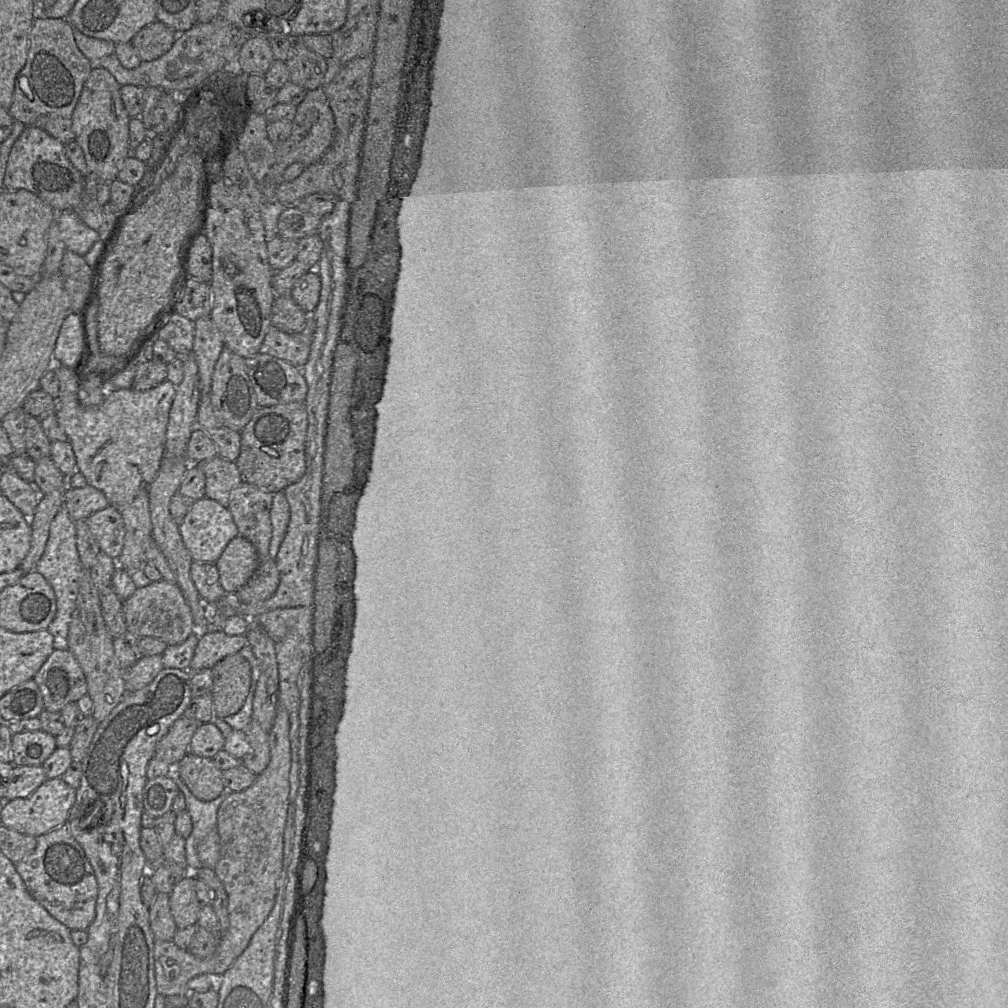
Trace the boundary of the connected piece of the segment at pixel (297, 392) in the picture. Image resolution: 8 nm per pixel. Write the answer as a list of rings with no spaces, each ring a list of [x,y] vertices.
[[[260,352],[246,358],[245,364],[259,407],[304,402],[307,384],[302,368]]]

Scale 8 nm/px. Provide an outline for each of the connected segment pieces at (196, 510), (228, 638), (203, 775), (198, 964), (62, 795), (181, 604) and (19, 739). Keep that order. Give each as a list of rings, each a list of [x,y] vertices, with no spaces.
[[[206,496],[193,503],[190,511],[181,522],[179,529],[192,559],[199,562],[216,563],[227,544],[239,535],[229,509]]]
[[[223,630],[200,632],[189,671],[212,669],[220,660],[238,653],[247,644],[246,635],[232,636]]]
[[[188,752],[175,766],[175,772],[201,801],[212,801],[226,792],[223,771],[216,766],[213,759]]]
[[[277,697],[277,709],[276,709],[276,717],[274,723],[269,731],[268,735],[269,746],[270,746],[270,761],[265,770],[256,777],[255,782],[245,790],[242,791],[233,791],[229,792],[224,801],[221,803],[218,813],[217,813],[217,830],[220,836],[220,858],[215,867],[215,873],[221,883],[224,886],[228,897],[228,913],[229,913],[229,927],[228,929],[220,935],[220,939],[217,943],[216,950],[214,954],[208,958],[200,959],[191,954],[188,950],[180,949],[174,941],[162,941],[162,940],[155,940],[154,942],[154,960],[155,960],[155,979],[156,979],[156,987],[158,994],[161,994],[163,997],[169,997],[173,995],[189,995],[188,989],[188,982],[195,976],[200,974],[211,974],[214,976],[222,976],[234,963],[234,961],[242,954],[242,952],[248,946],[252,936],[257,931],[257,929],[262,925],[265,919],[268,917],[269,913],[271,912],[276,898],[277,893],[277,881],[280,877],[282,871],[282,864],[283,864],[283,843],[284,843],[284,828],[286,825],[287,820],[287,813],[288,813],[288,799],[289,799],[289,792],[290,792],[290,782],[289,782],[289,774],[290,774],[290,767],[291,767],[291,748],[290,748],[290,741],[289,741],[289,714],[287,710],[278,705],[278,697]]]
[[[61,777],[47,779],[30,796],[3,801],[1,824],[21,834],[38,837],[64,825],[75,801],[76,789]]]
[[[160,580],[137,588],[131,597],[123,601],[126,630],[136,637],[154,637],[165,642],[167,645],[178,645],[184,642],[193,632],[196,631],[192,611],[178,584]]]
[[[43,730],[15,733],[12,763],[14,766],[42,766],[56,748],[56,737]]]

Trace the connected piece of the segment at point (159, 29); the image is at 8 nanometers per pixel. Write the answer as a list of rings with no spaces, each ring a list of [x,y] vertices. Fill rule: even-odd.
[[[155,20],[136,33],[131,43],[142,61],[153,61],[171,49],[177,36],[174,29]]]

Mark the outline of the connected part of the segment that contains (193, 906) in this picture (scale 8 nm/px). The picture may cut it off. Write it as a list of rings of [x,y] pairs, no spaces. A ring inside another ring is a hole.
[[[187,874],[173,888],[169,904],[177,929],[197,925],[201,904],[196,895],[196,877]]]

